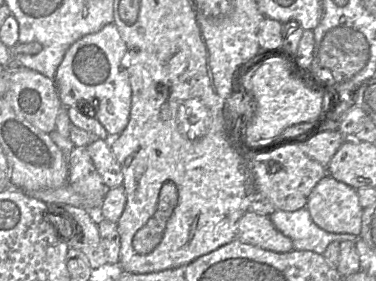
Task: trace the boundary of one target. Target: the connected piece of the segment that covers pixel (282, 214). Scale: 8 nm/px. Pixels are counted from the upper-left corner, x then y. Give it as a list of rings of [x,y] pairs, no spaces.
[[[306,207],[296,211],[276,210],[269,218],[277,230],[291,239],[295,250],[322,255],[334,241],[356,243],[359,238],[348,233],[330,233],[323,230],[313,221]]]

